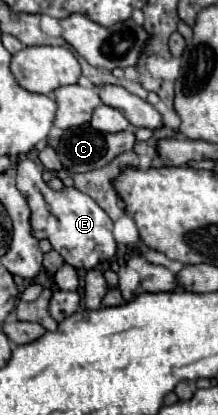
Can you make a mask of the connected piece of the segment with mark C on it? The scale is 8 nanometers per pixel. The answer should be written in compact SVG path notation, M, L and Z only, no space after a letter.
M78 126L64 132L64 138L58 146L58 156L62 166L72 172L90 172L104 168L122 152L130 152L134 146L134 134L130 130L104 134L92 126Z

